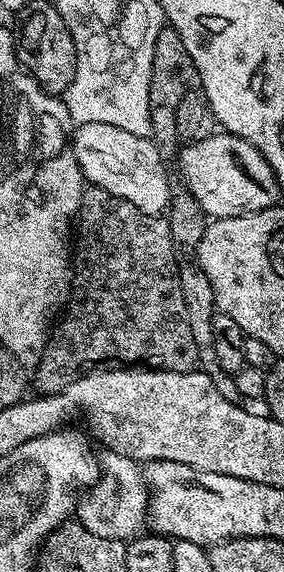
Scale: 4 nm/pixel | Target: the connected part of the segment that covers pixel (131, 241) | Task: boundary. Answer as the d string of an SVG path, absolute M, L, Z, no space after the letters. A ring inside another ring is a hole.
M87 186L76 216L71 296L46 343L40 365L33 368L33 386L38 386L42 395L55 395L80 381L80 377L97 371L195 370L198 367L198 346L196 337L192 337L192 325L188 325L177 254L169 218L149 215L104 189Z

